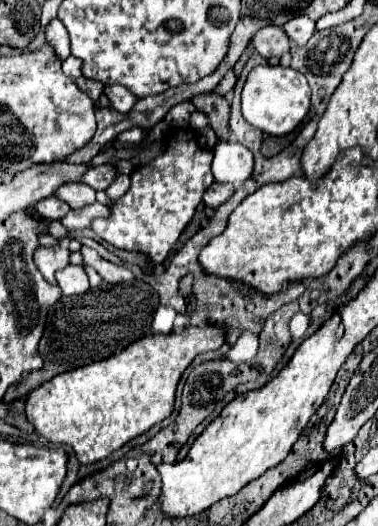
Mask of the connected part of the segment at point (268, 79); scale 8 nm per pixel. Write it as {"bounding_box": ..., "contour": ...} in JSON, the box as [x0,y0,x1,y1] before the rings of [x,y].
{"bounding_box":[241,64,311,136],"contour":[[[265,64],[265,66],[255,66],[249,72],[241,92],[241,108],[247,122],[253,124],[255,128],[271,136],[285,136],[303,122],[309,110],[309,98],[311,98],[311,88],[303,74],[299,74],[293,68]]]}

